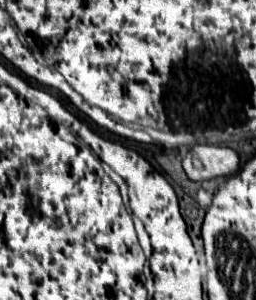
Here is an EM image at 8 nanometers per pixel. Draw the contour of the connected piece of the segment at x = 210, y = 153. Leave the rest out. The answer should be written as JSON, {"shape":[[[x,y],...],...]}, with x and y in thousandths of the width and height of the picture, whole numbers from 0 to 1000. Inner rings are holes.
{"shape":[[[758,483],[750,503],[719,523],[719,570],[750,603],[898,590],[930,563],[930,503],[875,483]]]}

